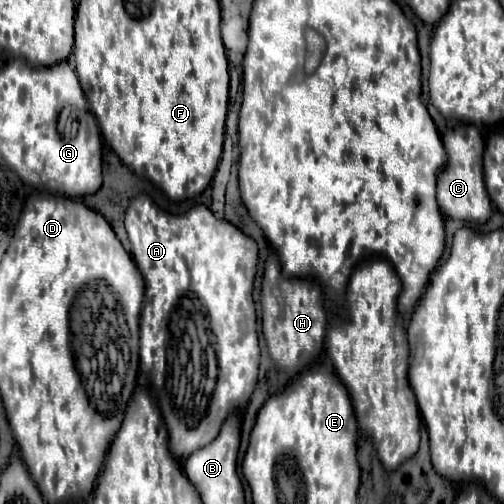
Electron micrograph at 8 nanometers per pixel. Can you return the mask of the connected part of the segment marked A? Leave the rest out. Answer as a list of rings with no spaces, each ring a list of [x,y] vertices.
[[[147,194],[131,200],[125,212],[125,228],[131,242],[131,256],[145,280],[141,368],[149,378],[151,390],[155,388],[169,428],[171,452],[179,460],[185,460],[191,452],[215,440],[231,410],[245,410],[257,380],[257,316],[251,298],[257,270],[257,242],[231,222],[217,218],[205,204],[193,206],[185,214],[171,214],[161,210]]]

